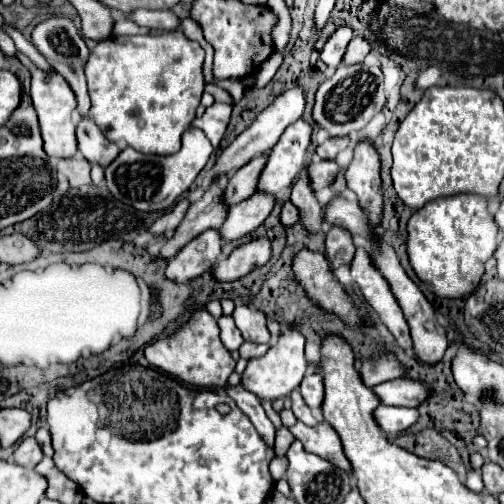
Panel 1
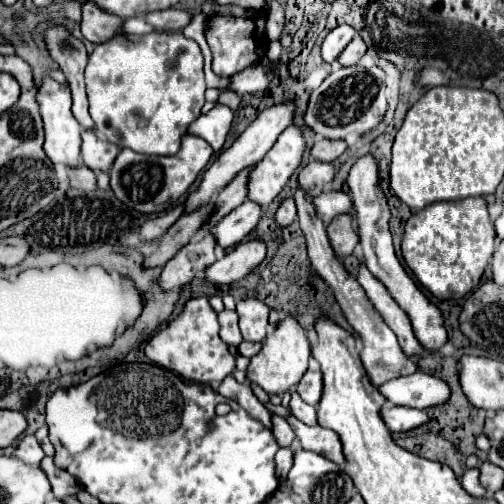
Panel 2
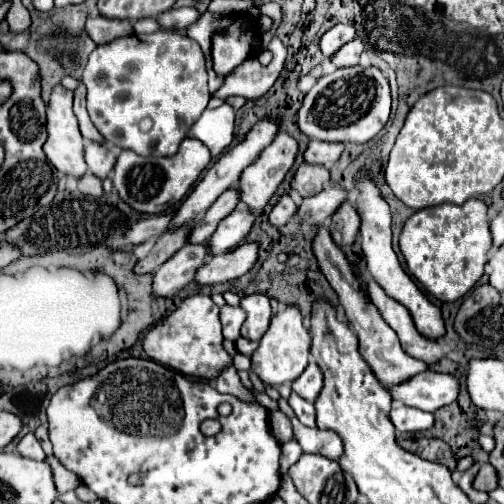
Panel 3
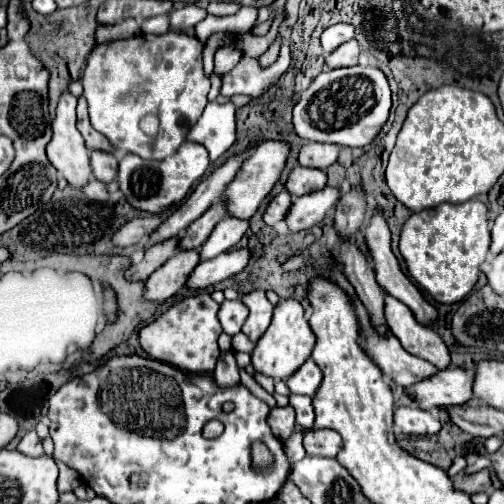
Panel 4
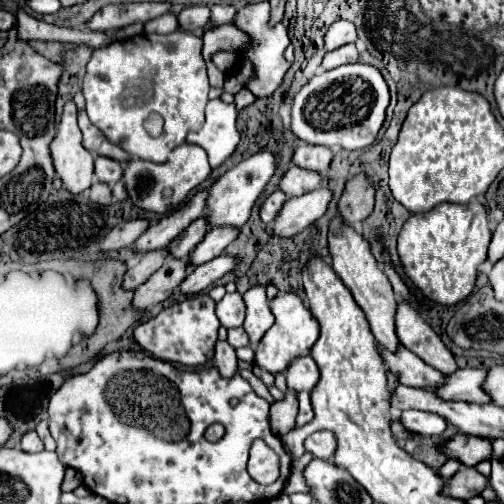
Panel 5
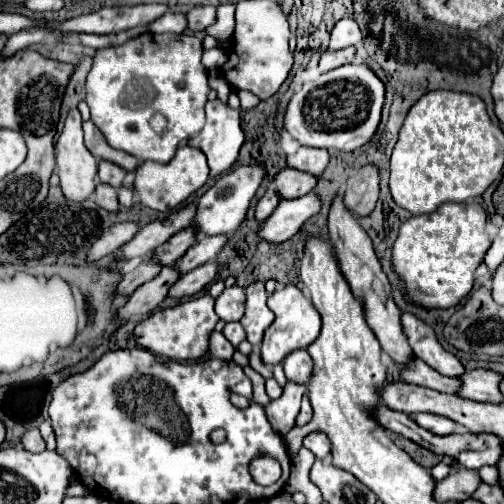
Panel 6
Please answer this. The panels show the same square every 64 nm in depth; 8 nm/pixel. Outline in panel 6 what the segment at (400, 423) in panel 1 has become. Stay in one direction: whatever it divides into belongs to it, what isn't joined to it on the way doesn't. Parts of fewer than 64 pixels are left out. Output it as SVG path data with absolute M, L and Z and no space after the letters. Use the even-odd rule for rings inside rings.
M412 414L410 418L412 418L418 426L426 428L426 430L432 432L432 434L444 436L444 434L454 434L454 432L458 432L458 426L456 426L452 420L444 418L444 416L436 416L436 414Z

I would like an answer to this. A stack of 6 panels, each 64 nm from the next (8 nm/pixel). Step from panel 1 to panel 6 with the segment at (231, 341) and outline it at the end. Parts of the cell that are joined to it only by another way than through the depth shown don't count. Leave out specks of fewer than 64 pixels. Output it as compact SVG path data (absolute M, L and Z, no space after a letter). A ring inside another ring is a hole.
M238 286L226 288L218 298L216 298L216 314L220 316L220 320L228 322L238 322L244 316L244 290Z

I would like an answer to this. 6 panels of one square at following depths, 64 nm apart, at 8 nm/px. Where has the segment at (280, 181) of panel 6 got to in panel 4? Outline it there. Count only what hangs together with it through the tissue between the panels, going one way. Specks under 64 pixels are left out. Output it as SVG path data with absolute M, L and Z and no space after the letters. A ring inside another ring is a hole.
M296 166L286 182L286 190L292 196L304 196L310 192L316 192L320 188L326 186L326 172L316 170L316 168L304 168L304 166Z

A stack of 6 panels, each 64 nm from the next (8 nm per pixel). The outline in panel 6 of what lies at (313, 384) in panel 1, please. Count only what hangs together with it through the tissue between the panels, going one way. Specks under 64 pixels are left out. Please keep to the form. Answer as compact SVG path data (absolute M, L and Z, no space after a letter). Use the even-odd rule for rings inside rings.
M306 350L292 352L292 356L288 356L288 360L284 360L282 366L284 366L284 374L286 374L288 382L302 384L302 386L310 384L314 362Z

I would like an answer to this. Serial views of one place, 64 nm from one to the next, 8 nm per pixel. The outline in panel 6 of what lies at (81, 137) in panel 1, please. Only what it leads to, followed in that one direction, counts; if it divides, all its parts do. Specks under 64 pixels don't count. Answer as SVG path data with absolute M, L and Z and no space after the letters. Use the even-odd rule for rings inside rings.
M100 160L98 162L98 178L100 178L100 182L118 188L122 184L122 180L126 178L126 170L120 168L120 166L116 166L114 162Z

